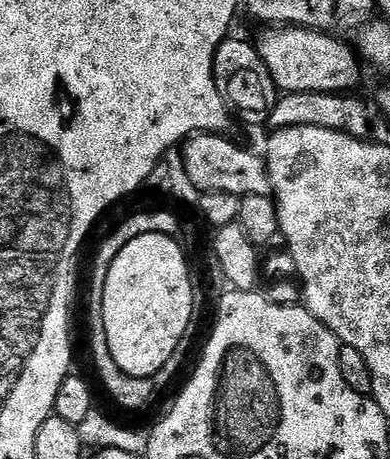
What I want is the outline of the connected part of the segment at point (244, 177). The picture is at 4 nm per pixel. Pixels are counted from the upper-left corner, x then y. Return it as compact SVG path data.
M197 133L185 140L182 145L186 172L194 182L194 187L199 189L201 194L213 193L214 191L226 191L226 195L238 195L240 198L250 195L269 195L272 192L270 175L268 174L268 162L263 156L251 153L232 141L227 141L224 135L214 133Z

